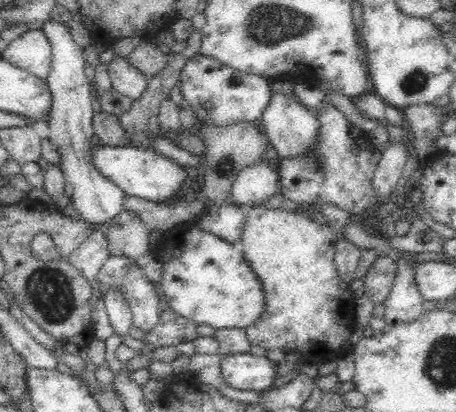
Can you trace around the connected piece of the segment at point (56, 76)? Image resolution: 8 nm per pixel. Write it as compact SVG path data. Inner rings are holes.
M50 18L43 22L40 29L51 44L51 69L47 76L52 103L49 112L49 139L58 147L61 154L61 171L66 182L73 186L72 204L78 211L82 220L92 226L93 230L103 232L106 237L106 226L118 216L124 208L125 194L116 184L100 174L100 171L92 165L92 153L90 153L90 138L94 134L93 129L93 101L91 83L84 75L84 67L87 62L82 57L82 49L77 45L70 32L70 28L63 23Z

